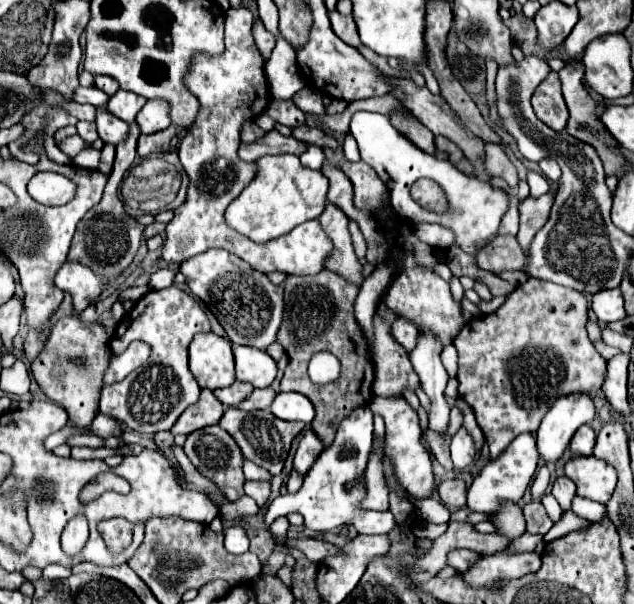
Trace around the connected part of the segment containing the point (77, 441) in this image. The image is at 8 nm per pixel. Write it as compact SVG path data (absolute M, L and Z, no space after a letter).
M71 436L69 446L93 446L93 448L99 448L103 446L103 438L99 436Z

